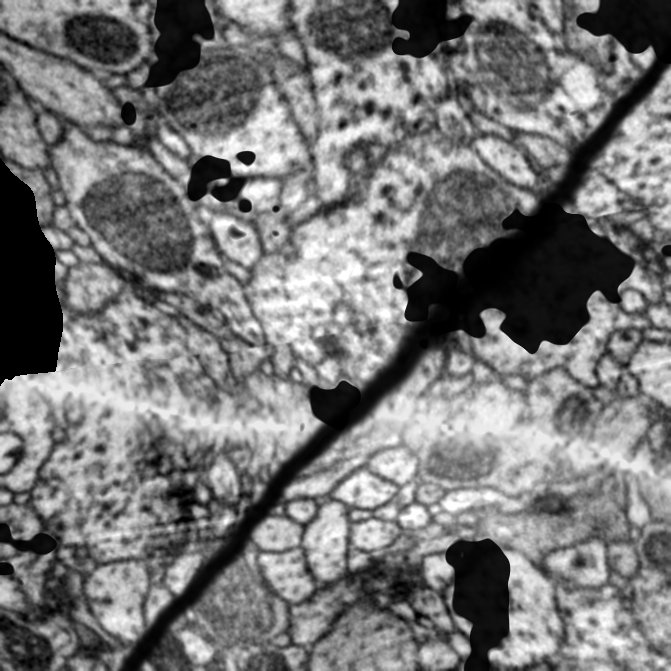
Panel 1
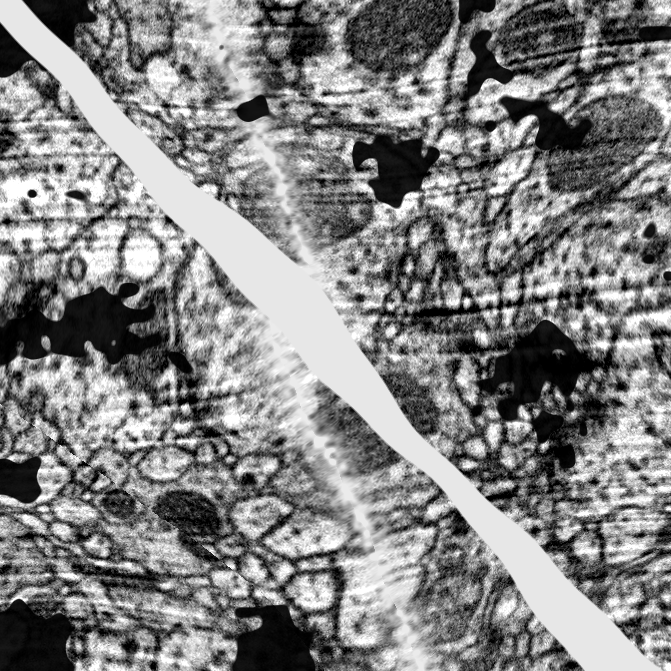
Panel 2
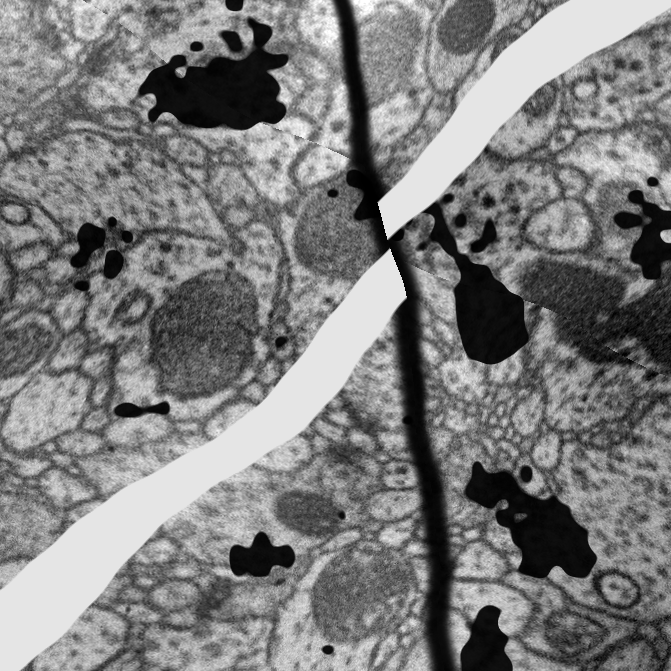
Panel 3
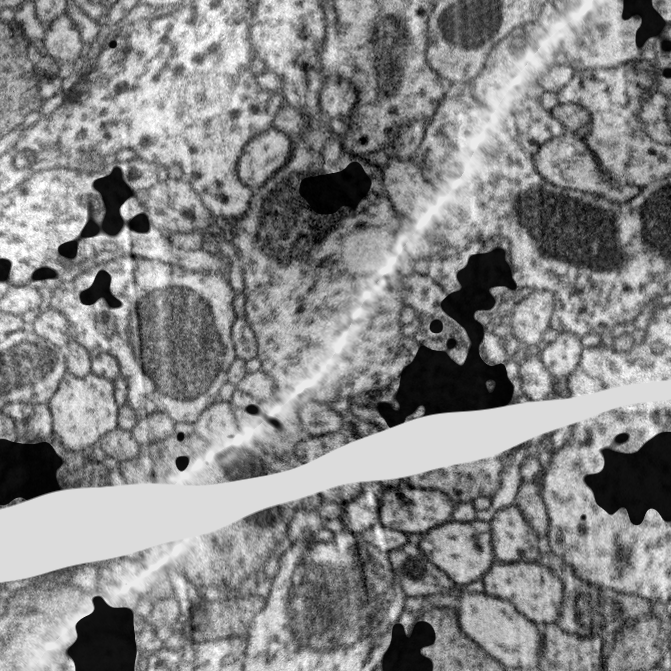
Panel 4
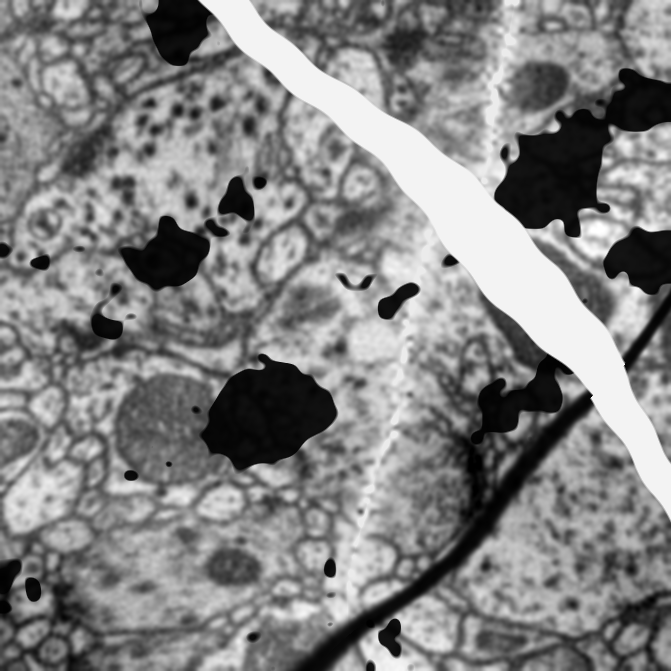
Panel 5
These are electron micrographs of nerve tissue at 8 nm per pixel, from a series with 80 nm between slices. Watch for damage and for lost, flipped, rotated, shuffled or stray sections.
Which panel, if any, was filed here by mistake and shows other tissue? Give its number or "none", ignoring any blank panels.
none

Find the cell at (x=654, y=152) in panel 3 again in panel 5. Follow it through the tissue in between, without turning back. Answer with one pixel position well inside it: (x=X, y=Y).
(x=657, y=182)

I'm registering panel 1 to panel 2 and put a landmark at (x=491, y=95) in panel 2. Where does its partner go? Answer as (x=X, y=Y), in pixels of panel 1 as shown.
(x=265, y=136)

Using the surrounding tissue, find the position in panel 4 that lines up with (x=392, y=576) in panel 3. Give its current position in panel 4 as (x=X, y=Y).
(x=371, y=573)

